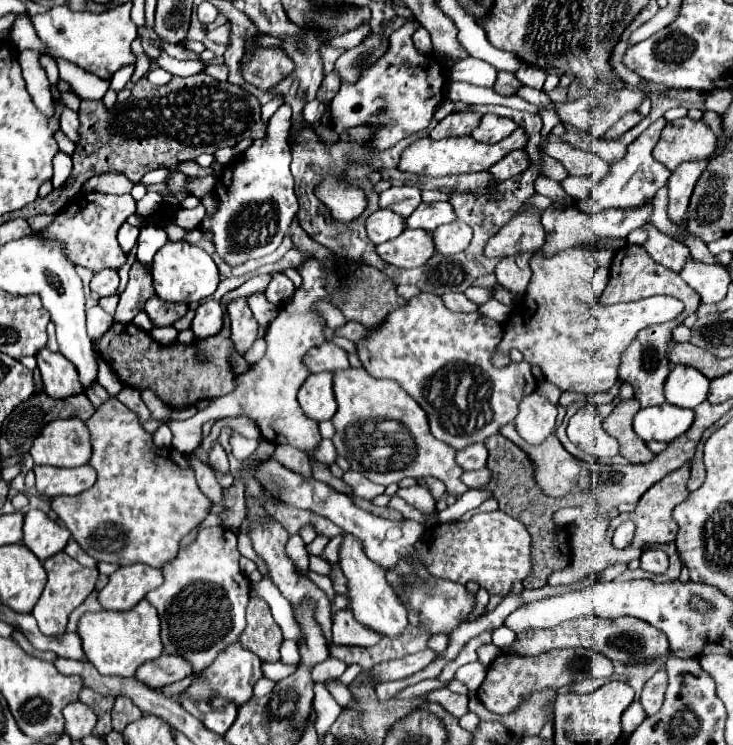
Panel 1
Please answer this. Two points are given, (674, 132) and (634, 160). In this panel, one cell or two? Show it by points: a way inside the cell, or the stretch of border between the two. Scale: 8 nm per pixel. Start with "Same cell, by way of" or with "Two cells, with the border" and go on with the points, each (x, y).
Two cells, with the border (668, 122), (661, 131), (661, 136), (653, 149), (653, 157), (672, 172)

